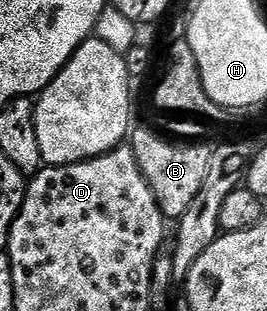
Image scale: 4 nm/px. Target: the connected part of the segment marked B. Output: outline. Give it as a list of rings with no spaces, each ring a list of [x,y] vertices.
[[[136,126],[129,135],[129,146],[137,157],[137,165],[149,181],[149,189],[153,189],[153,195],[157,197],[157,205],[163,211],[168,220],[178,221],[189,209],[189,205],[196,199],[197,193],[201,193],[201,185],[205,185],[205,173],[209,173],[209,161],[211,160],[212,148],[203,143],[174,143],[163,135],[158,135],[151,127]]]

